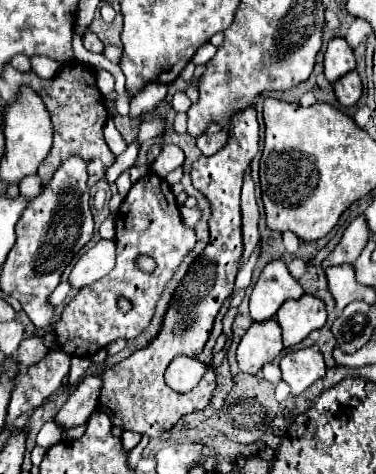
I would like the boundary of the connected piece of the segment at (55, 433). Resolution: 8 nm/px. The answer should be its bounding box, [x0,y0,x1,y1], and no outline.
[36,421,62,450]

